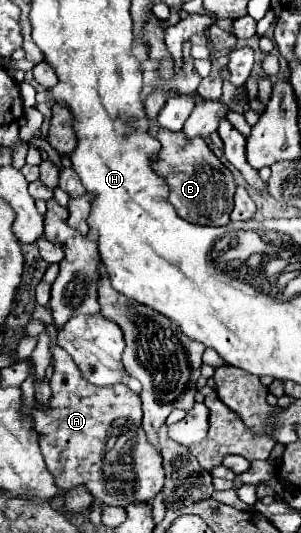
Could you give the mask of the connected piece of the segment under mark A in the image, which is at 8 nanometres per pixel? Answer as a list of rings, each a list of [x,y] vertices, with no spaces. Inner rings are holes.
[[[47,326],[47,328],[51,336],[51,354],[55,358],[55,372],[49,380],[51,400],[47,408],[35,402],[31,412],[47,468],[55,476],[57,488],[69,490],[75,486],[85,486],[97,500],[111,506],[127,506],[131,502],[151,502],[155,494],[159,494],[163,488],[165,470],[163,470],[161,452],[151,446],[151,442],[147,440],[141,428],[141,416],[143,416],[141,398],[135,392],[131,392],[125,384],[115,384],[109,388],[97,388],[89,384],[75,368],[71,356],[67,356],[67,352],[55,344],[57,328],[55,326]]]

